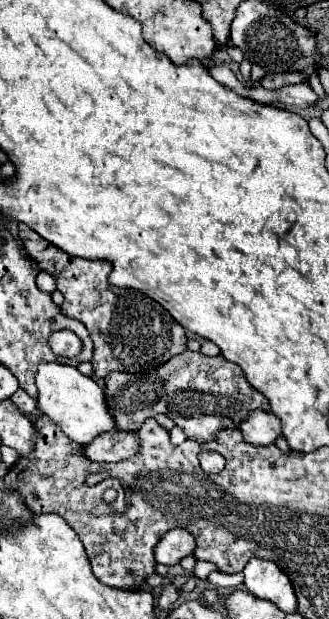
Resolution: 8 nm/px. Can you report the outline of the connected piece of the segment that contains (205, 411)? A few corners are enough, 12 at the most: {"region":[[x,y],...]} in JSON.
{"region":[[186,349],[150,373],[114,371],[122,431],[164,413],[214,441],[270,401],[222,355]]}

